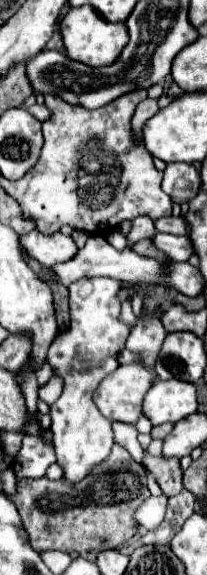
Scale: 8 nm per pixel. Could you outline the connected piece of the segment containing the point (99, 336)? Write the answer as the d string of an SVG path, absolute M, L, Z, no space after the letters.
M84 278L68 286L70 290L70 328L64 330L48 350L48 362L54 366L54 374L64 378L64 390L60 398L50 406L52 432L56 462L64 470L68 482L80 482L90 474L98 462L110 456L114 444L112 420L100 414L92 402L96 386L114 372L118 364L118 354L124 350L124 342L130 328L118 320L120 286L112 278Z

